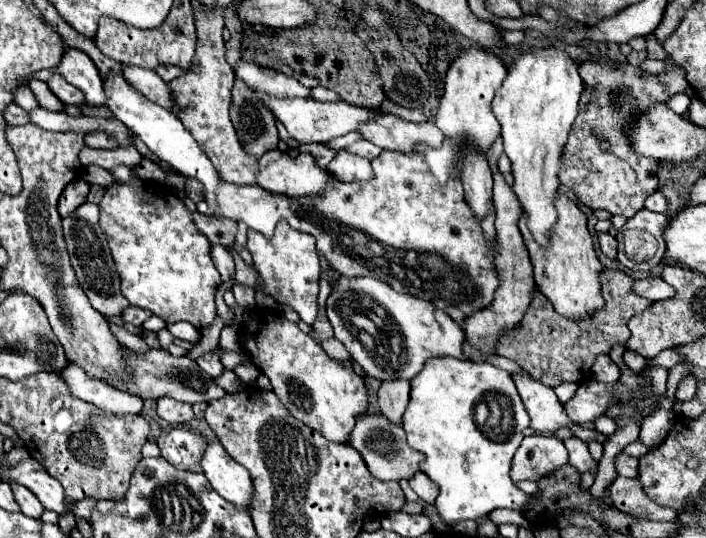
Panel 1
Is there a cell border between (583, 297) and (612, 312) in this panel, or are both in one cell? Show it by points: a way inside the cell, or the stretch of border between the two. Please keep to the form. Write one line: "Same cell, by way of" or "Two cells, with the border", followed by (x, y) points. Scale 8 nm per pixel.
Two cells, with the border (544, 294), (560, 316), (573, 321), (585, 320), (604, 307), (605, 300), (601, 291), (600, 274), (605, 269)

